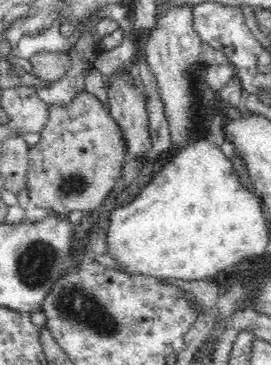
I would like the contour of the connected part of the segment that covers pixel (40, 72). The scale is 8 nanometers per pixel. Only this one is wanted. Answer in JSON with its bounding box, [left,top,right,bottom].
[29,52,72,85]

